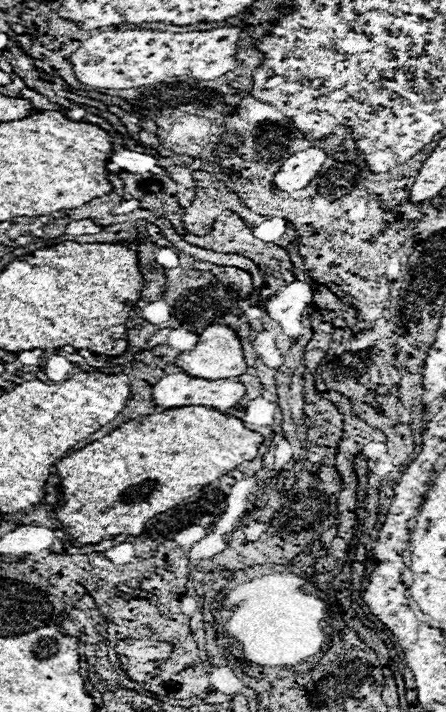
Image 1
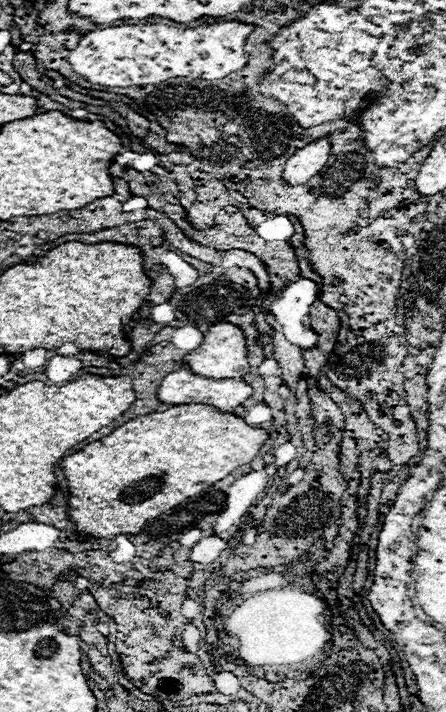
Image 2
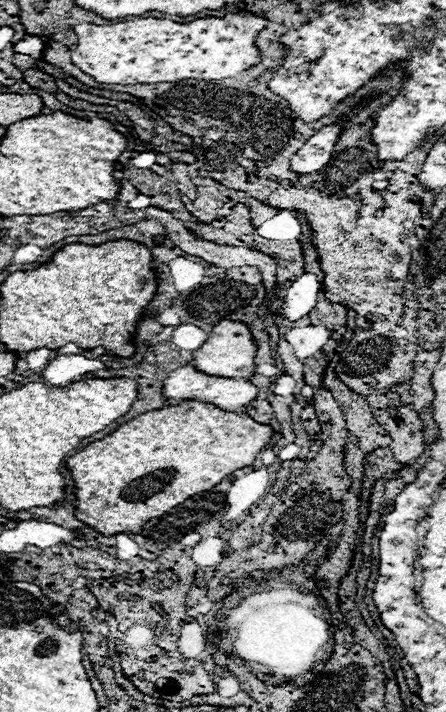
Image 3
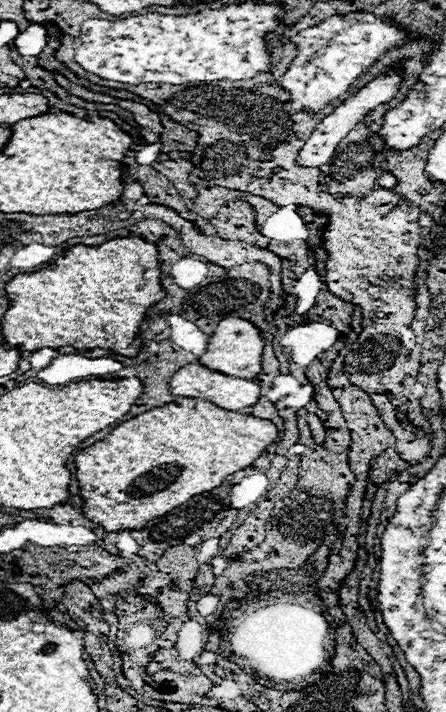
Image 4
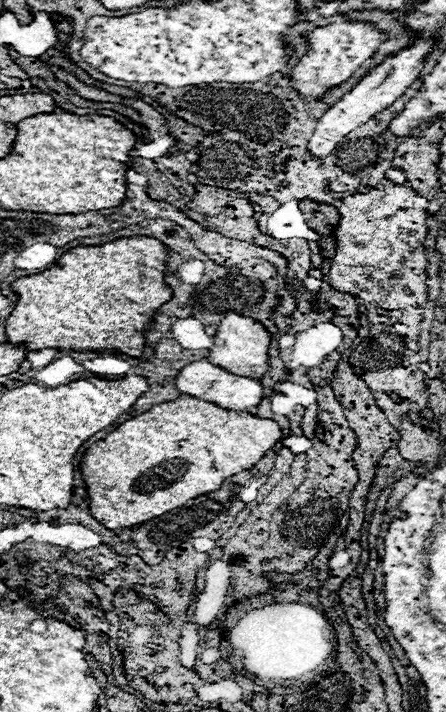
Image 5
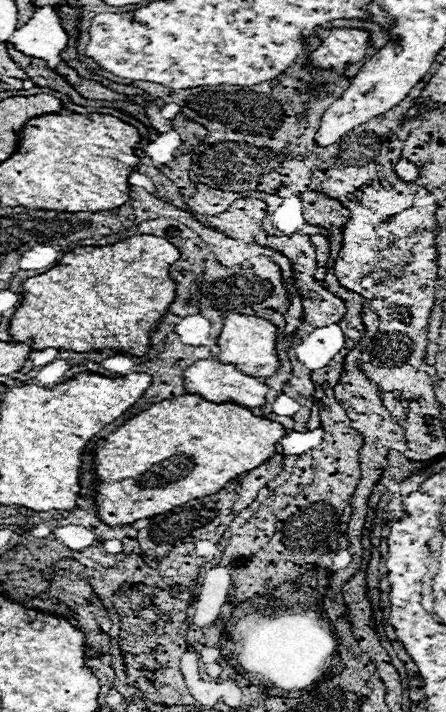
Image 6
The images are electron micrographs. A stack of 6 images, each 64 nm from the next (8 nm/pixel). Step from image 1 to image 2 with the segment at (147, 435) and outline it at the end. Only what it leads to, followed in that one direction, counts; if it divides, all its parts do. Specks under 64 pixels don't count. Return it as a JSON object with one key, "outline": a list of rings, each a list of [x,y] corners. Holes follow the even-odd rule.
{"outline":[[[178,404],[164,412],[136,416],[112,434],[84,446],[80,452],[66,456],[60,462],[70,486],[68,516],[74,522],[74,528],[84,536],[114,538],[118,534],[140,534],[150,518],[156,518],[168,508],[210,488],[238,466],[250,464],[266,440],[268,432],[264,428],[254,428],[240,416],[208,404]]]}

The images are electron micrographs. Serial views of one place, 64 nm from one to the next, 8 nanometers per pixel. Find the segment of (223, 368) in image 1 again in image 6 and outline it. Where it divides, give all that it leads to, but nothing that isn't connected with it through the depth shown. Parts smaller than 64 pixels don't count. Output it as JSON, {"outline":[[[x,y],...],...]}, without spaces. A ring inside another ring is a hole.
{"outline":[[[230,314],[224,320],[222,332],[218,336],[218,358],[222,362],[232,362],[244,370],[244,374],[252,374],[256,378],[270,378],[280,370],[280,360],[276,354],[276,334],[278,328],[258,316],[246,316],[246,314]]]}

